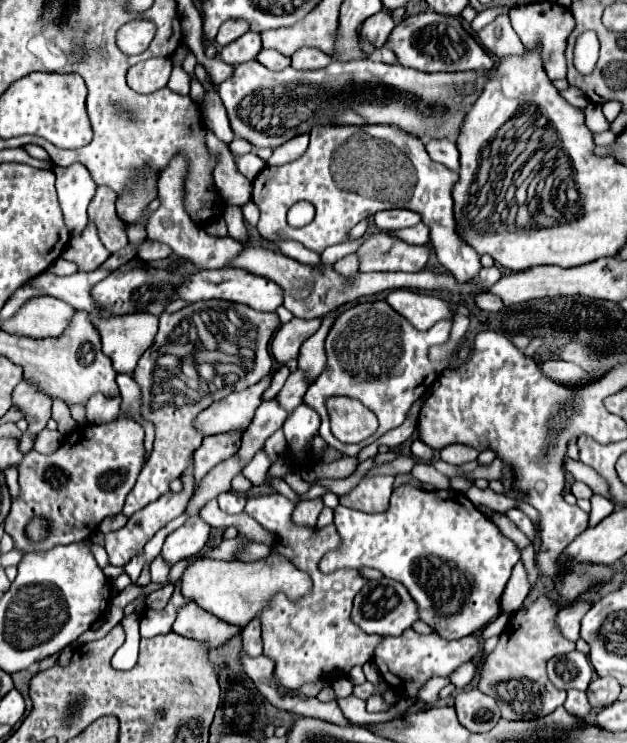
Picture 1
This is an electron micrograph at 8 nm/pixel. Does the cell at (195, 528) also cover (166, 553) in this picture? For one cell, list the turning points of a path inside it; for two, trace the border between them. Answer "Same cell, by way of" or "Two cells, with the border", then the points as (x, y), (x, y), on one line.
Same cell, by way of (186, 547)

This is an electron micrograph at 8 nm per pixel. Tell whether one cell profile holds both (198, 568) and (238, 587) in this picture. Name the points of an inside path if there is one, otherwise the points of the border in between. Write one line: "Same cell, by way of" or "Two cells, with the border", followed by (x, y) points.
Same cell, by way of (216, 587)

